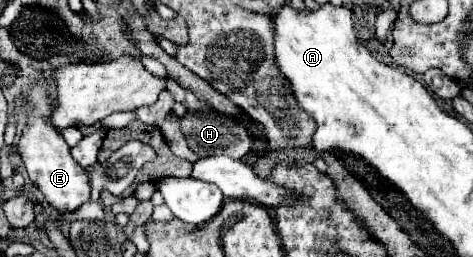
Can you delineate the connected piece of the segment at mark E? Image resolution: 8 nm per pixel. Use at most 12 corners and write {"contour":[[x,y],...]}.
{"contour":[[37,73],[17,147],[29,179],[59,213],[89,201],[85,169],[51,123]]}

